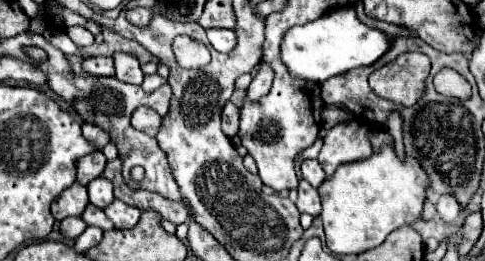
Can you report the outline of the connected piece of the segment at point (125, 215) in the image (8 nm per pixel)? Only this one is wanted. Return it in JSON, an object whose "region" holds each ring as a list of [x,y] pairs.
{"region":[[[115,199],[109,207],[105,207],[105,215],[115,223],[115,229],[131,229],[139,221],[141,211]]]}

